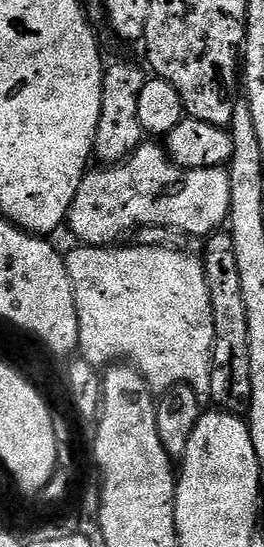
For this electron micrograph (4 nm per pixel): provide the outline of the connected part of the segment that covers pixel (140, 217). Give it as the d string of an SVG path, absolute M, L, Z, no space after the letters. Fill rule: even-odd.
M143 142L127 160L121 160L118 164L109 166L98 166L98 169L87 171L86 177L80 182L80 190L76 190L76 198L70 207L68 217L68 229L75 236L77 243L82 246L92 248L105 248L114 246L119 243L121 236L126 236L129 232L134 232L137 228L179 228L182 232L187 232L190 236L199 236L205 238L212 232L219 231L227 223L230 214L230 173L225 167L220 168L197 168L188 170L187 168L178 168L175 164L170 163L166 158L165 147L158 142Z

